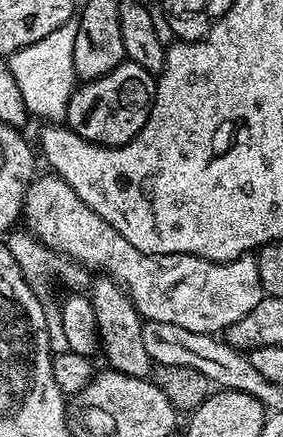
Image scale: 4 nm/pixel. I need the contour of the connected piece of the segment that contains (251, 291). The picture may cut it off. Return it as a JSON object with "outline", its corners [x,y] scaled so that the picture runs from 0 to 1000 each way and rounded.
{"outline":[[[194,398],[131,400],[85,444],[78,513],[170,568],[290,604],[314,618],[385,632],[473,691],[509,732],[604,737],[689,760],[788,762],[841,728],[883,719],[940,673],[919,606],[887,584],[837,595],[756,600],[671,581],[516,581],[473,572],[375,499],[332,490],[247,426]]]}

